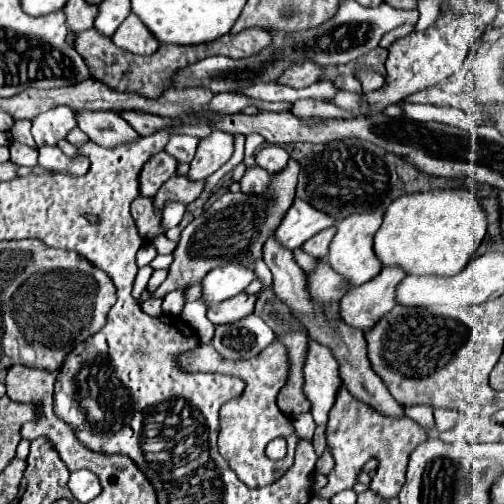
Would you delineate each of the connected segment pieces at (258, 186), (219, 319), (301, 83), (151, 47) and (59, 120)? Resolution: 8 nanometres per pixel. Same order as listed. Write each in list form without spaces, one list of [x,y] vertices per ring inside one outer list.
[[[259,165],[247,167],[239,185],[243,193],[263,193],[269,185],[269,173],[263,171]]]
[[[239,293],[227,301],[221,301],[219,305],[211,305],[207,311],[207,319],[215,325],[233,323],[233,321],[239,321],[239,319],[251,315],[253,307],[255,307],[255,295]]]
[[[299,63],[299,65],[293,65],[291,69],[287,69],[279,83],[283,85],[289,85],[289,87],[307,87],[307,85],[313,85],[321,79],[321,67],[315,65],[315,63]]]
[[[133,13],[111,35],[111,41],[115,45],[119,45],[119,49],[127,49],[135,55],[151,55],[159,47],[159,41],[151,35],[151,31]]]
[[[59,105],[35,117],[31,133],[37,147],[43,147],[43,145],[57,145],[75,127],[77,127],[77,113],[67,105]]]

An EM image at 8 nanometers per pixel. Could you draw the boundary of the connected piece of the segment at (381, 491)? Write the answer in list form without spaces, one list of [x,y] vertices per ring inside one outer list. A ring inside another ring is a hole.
[[[341,385],[335,405],[329,411],[329,423],[327,423],[327,443],[333,447],[335,469],[329,475],[327,487],[323,487],[317,495],[331,499],[335,493],[343,489],[351,489],[355,485],[355,475],[361,471],[361,467],[369,459],[377,459],[379,467],[375,477],[369,483],[369,489],[383,499],[397,497],[399,489],[405,483],[405,471],[407,471],[411,449],[415,449],[415,445],[427,439],[429,439],[429,431],[419,423],[415,423],[413,419],[381,417],[379,413],[375,413],[375,409],[363,405],[363,401],[355,401],[355,397],[347,393],[345,385]]]

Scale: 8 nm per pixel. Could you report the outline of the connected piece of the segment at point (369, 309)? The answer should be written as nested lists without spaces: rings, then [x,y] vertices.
[[[397,267],[381,269],[377,277],[349,289],[339,303],[341,319],[367,333],[375,327],[375,323],[395,307],[395,285],[405,277],[405,273]]]

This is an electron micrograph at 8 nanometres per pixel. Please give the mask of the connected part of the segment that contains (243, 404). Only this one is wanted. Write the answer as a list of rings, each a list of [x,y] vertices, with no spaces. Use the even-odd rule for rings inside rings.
[[[273,341],[267,349],[263,349],[253,359],[227,361],[215,351],[210,343],[200,343],[190,352],[177,356],[177,360],[186,372],[223,373],[223,375],[233,375],[245,381],[243,393],[231,399],[229,403],[225,403],[219,411],[219,423],[221,423],[219,443],[217,443],[219,453],[247,487],[265,487],[277,481],[293,465],[295,449],[299,443],[291,417],[283,415],[275,403],[277,393],[283,387],[287,379],[287,369],[289,369],[285,347],[279,341]],[[275,437],[283,437],[287,441],[287,455],[281,461],[271,461],[265,457],[265,445]]]

